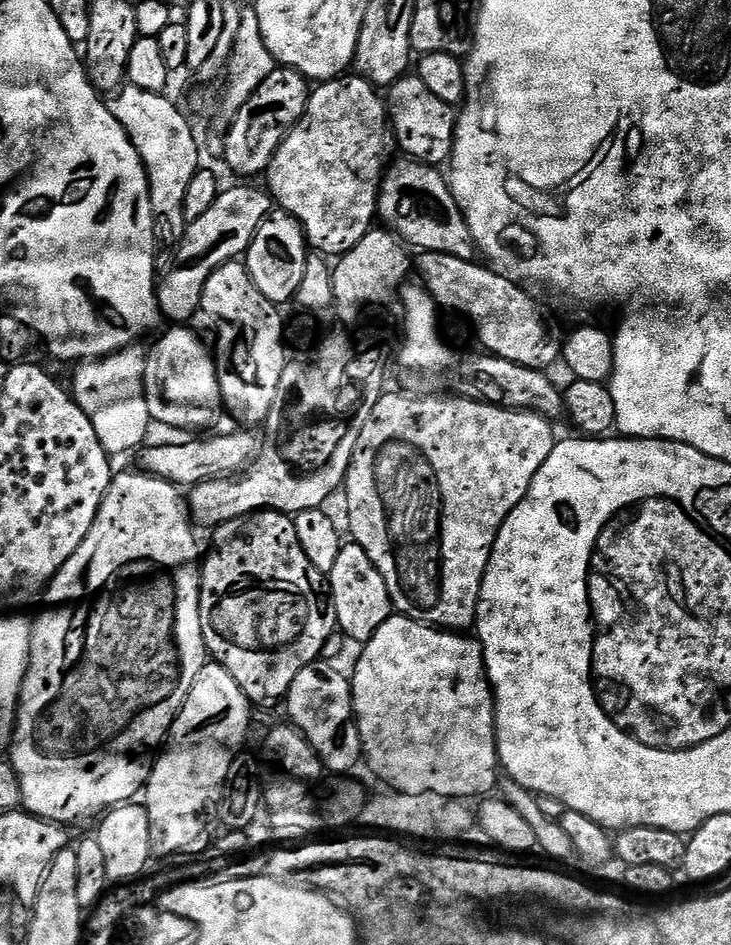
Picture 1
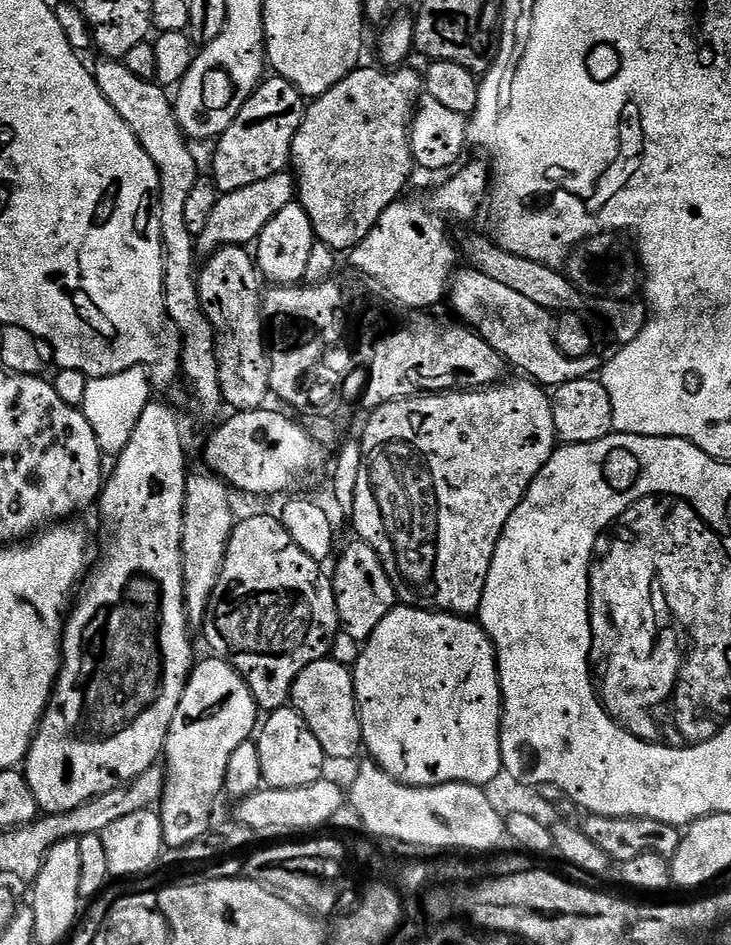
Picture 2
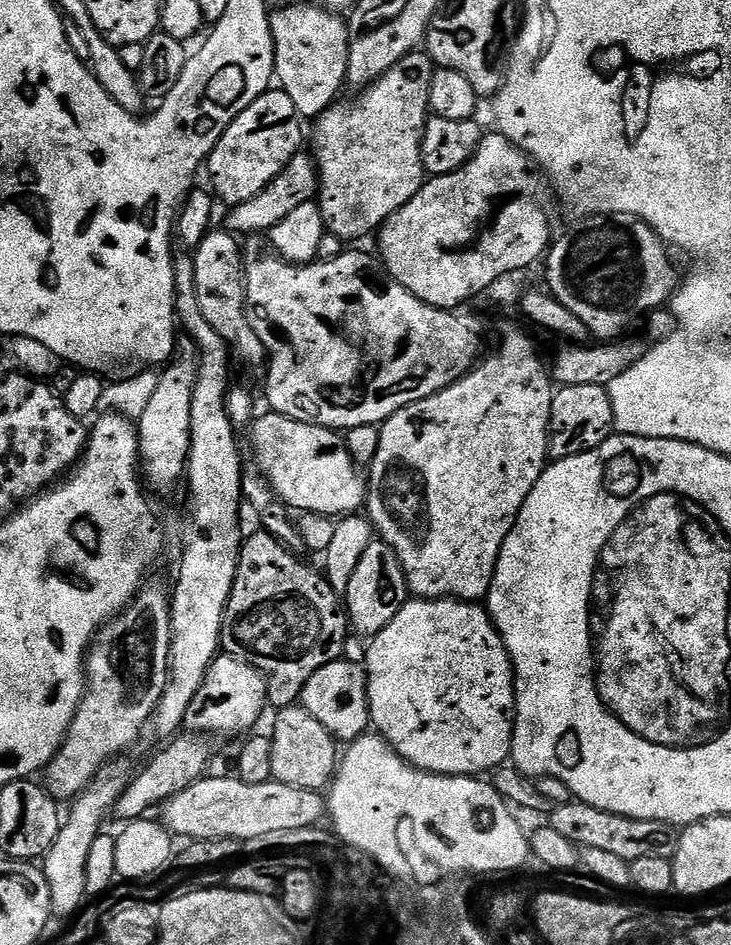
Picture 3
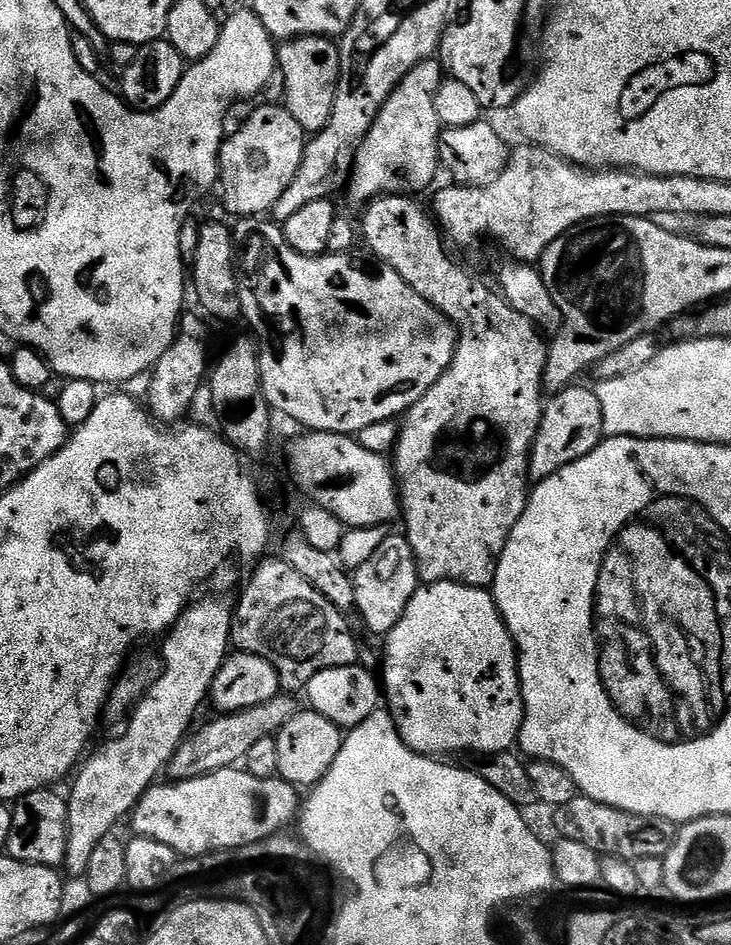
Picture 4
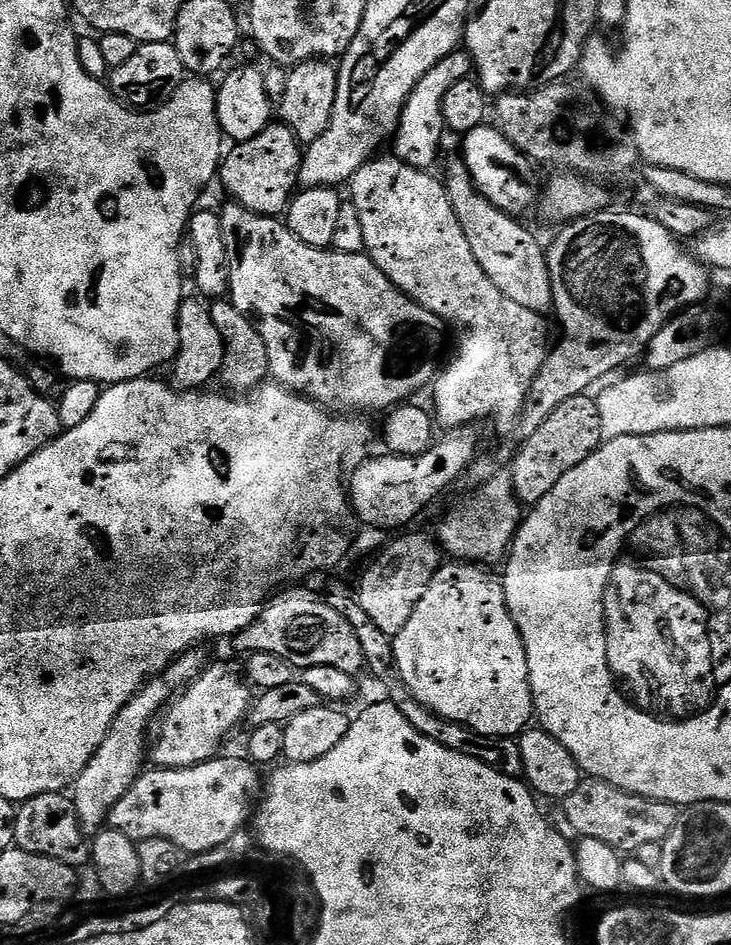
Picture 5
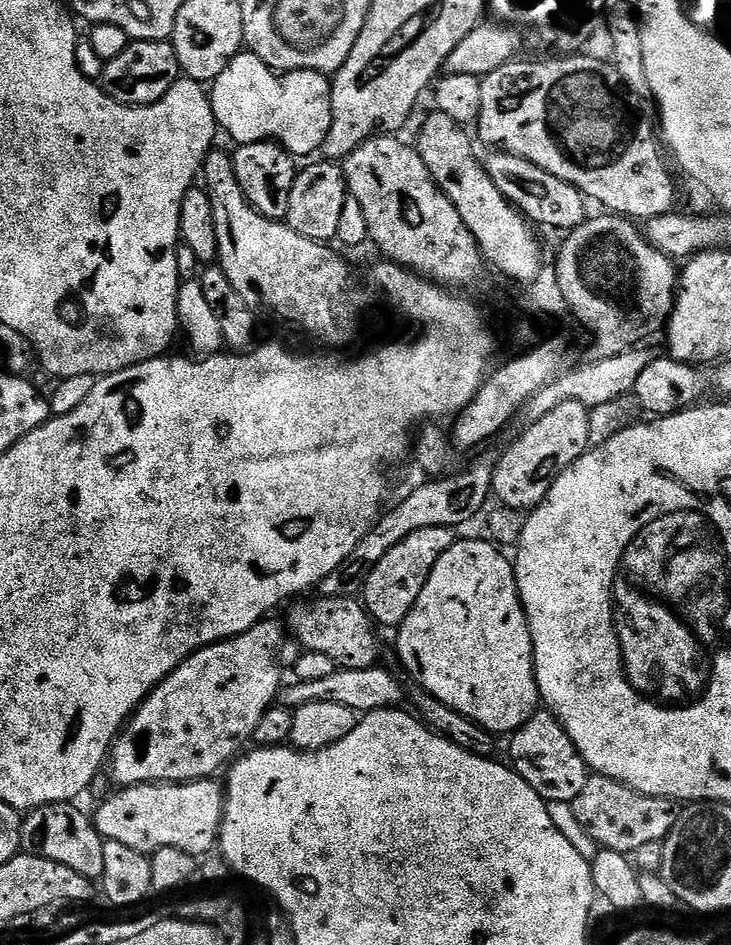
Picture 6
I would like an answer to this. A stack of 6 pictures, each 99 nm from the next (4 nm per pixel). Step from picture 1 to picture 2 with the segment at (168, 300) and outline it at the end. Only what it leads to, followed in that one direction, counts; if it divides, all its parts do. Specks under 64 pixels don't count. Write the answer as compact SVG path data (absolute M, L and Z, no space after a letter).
M285 170L270 178L262 178L262 182L254 182L254 186L242 186L242 190L223 193L219 197L213 213L204 231L196 240L196 250L201 257L209 258L220 248L239 248L251 245L260 239L260 231L285 206L290 206L297 199L296 177Z

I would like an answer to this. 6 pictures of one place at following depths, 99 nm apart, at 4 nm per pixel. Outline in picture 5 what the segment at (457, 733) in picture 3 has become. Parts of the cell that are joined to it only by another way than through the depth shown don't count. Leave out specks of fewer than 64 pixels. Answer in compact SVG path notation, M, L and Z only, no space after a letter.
M450 562L445 566L441 566L433 574L432 580L426 586L420 601L414 606L414 612L410 614L410 620L406 622L406 626L402 626L402 630L396 633L393 639L392 645L396 655L396 668L400 672L400 677L404 680L404 685L410 690L410 694L422 706L429 708L436 716L452 720L455 724L463 724L469 732L477 732L483 736L510 736L516 738L534 720L530 674L528 673L528 663L526 662L526 646L522 642L518 626L506 606L506 594L504 593L501 577L499 575L491 576L484 568L487 567L477 566L472 562Z

